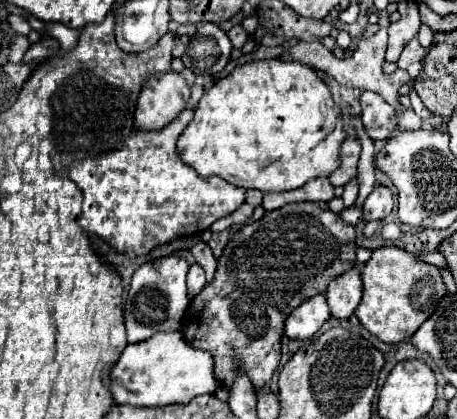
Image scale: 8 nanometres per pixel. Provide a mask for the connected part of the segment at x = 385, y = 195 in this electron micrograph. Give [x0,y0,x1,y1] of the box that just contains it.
[364,186,392,220]

